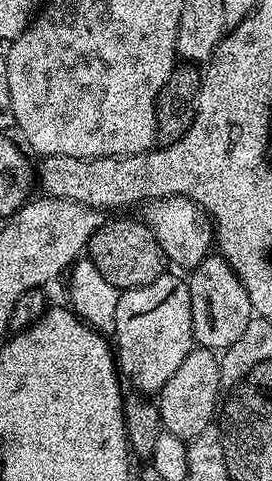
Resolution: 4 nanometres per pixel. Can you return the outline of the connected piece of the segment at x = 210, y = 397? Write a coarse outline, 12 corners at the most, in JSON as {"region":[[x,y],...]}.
{"region":[[192,347],[157,394],[169,434],[190,442],[215,419],[220,357]]}

